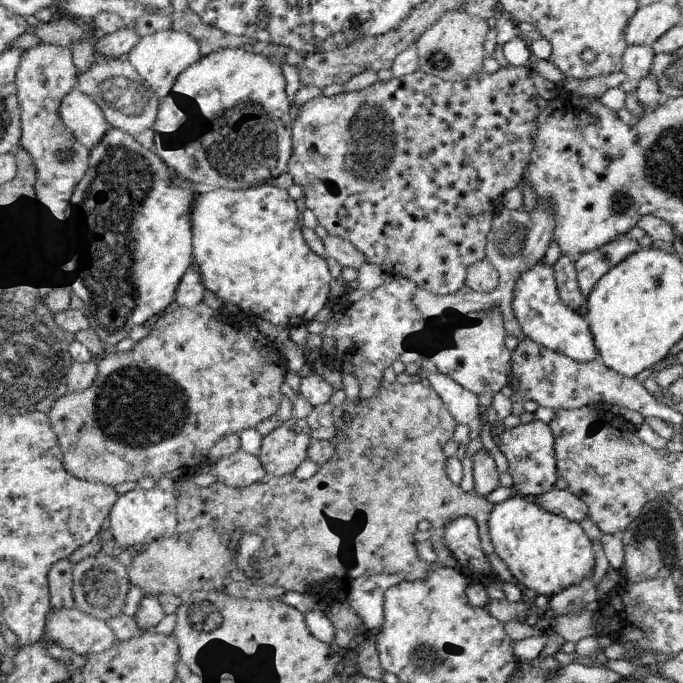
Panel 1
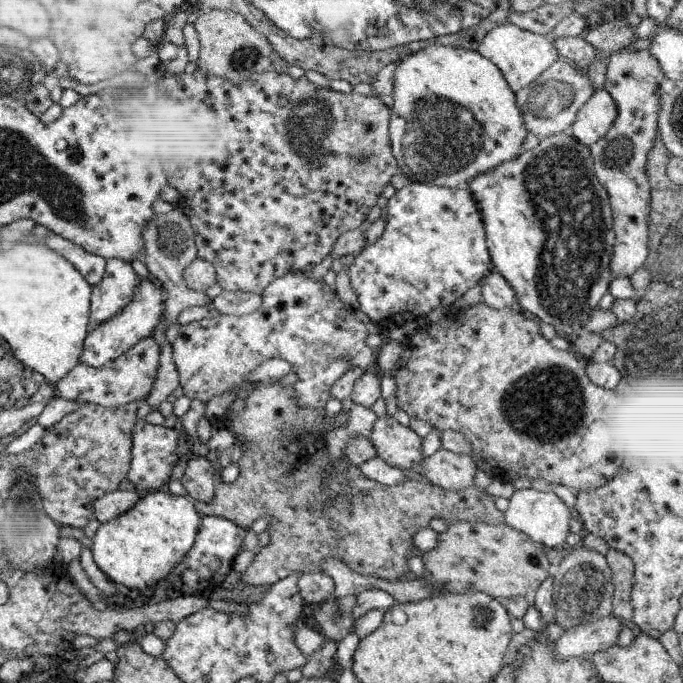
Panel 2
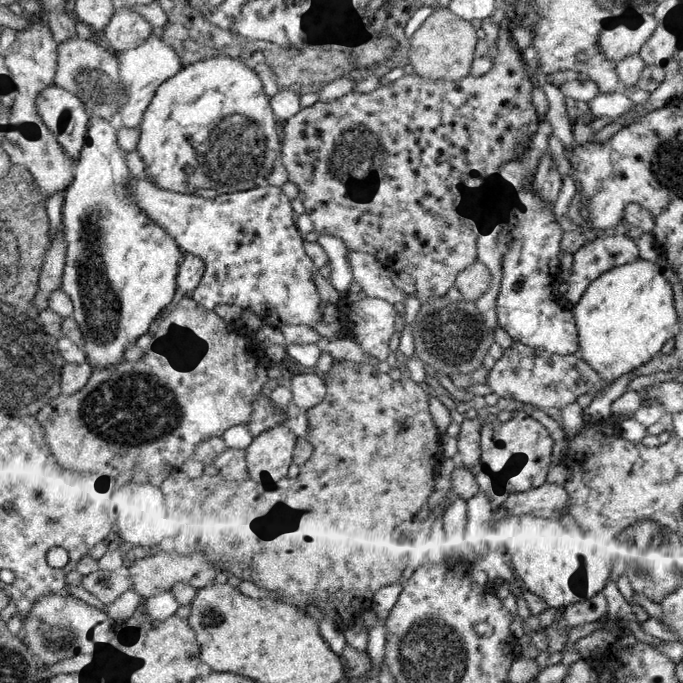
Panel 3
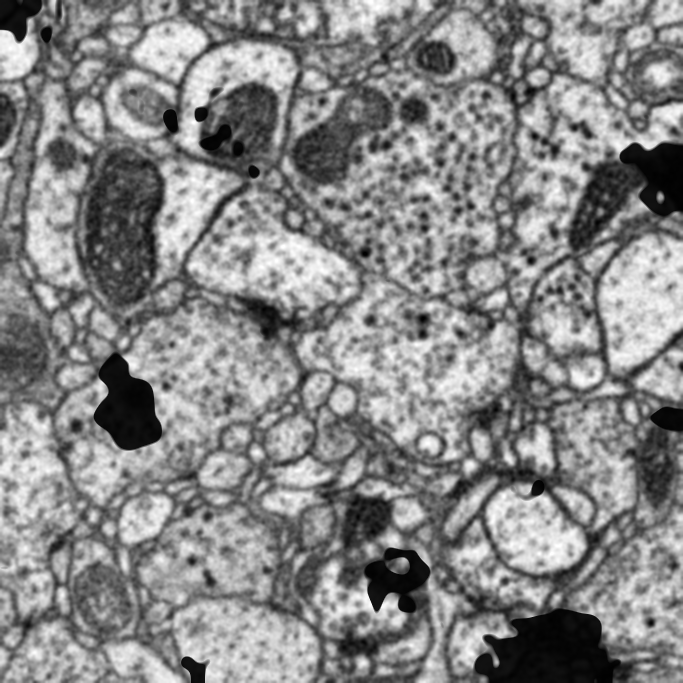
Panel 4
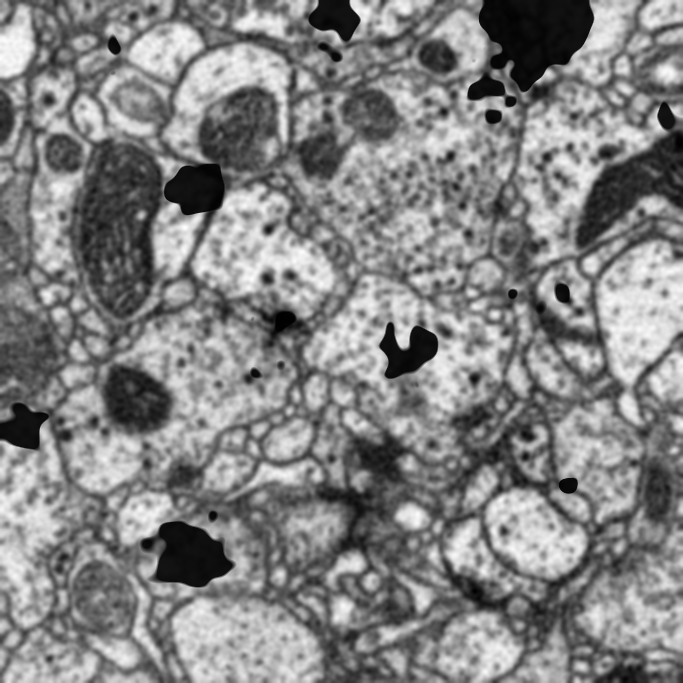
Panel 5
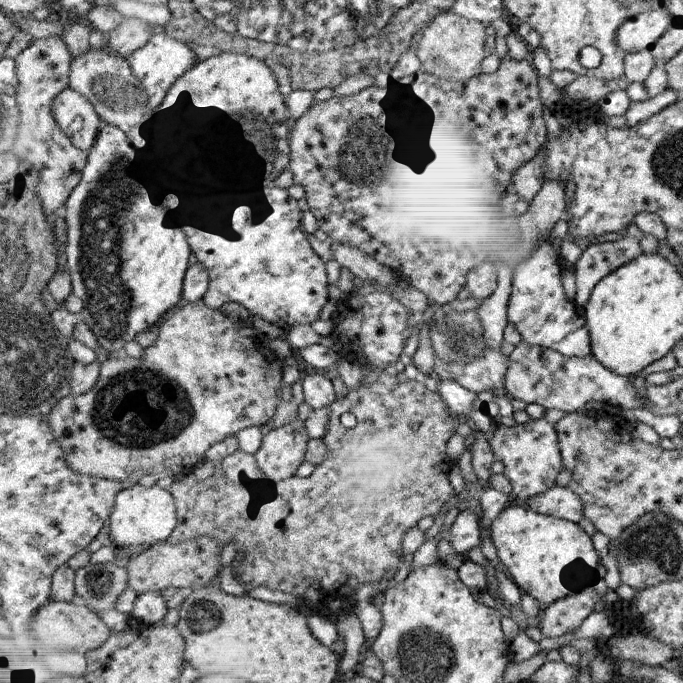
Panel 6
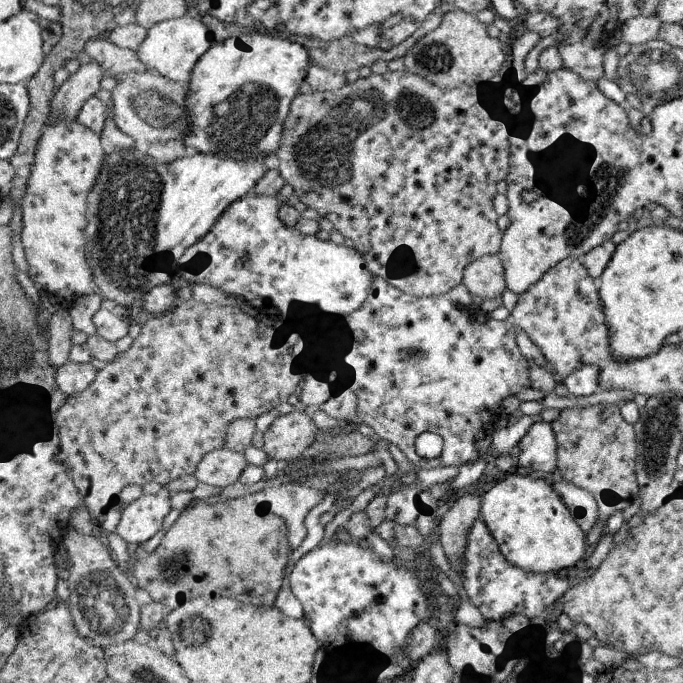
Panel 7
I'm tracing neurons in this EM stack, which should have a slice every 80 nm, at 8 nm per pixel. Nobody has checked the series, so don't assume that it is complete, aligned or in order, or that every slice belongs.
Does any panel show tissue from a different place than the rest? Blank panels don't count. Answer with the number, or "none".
none

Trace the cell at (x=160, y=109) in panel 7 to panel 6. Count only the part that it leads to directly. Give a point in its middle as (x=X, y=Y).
(x=107, y=80)

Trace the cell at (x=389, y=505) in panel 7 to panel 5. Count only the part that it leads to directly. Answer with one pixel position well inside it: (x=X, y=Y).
(x=413, y=517)

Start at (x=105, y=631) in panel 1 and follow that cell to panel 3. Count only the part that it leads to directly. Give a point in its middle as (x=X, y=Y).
(x=61, y=626)

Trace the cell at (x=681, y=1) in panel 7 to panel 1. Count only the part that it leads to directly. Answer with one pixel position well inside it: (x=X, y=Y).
(x=650, y=23)

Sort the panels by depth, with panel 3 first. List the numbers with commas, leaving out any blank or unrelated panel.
3, 6, 1, 2, 5, 4, 7

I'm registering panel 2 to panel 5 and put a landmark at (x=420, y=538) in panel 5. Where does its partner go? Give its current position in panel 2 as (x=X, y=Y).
(x=262, y=538)

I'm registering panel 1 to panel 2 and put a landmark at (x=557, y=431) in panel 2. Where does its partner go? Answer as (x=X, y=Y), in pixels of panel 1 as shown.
(x=125, y=431)

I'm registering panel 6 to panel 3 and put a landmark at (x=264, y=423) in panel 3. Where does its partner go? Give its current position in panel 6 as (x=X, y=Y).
(x=273, y=424)

